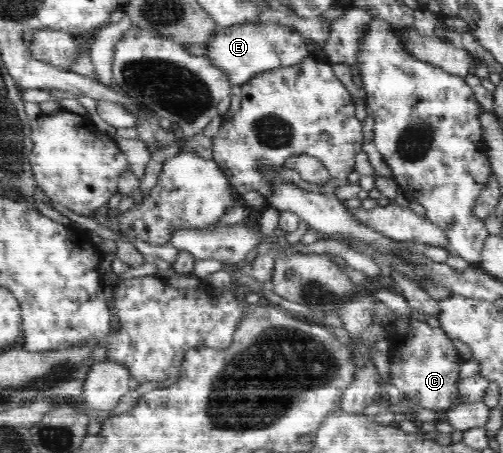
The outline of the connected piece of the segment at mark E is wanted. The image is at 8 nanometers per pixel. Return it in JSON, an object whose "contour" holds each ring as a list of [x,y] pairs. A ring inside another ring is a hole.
{"contour":[[[249,22],[244,25],[221,27],[213,40],[205,45],[211,65],[225,71],[231,86],[249,82],[259,72],[269,72],[275,68],[287,68],[303,62],[311,50],[318,50],[318,44],[306,38],[295,28],[288,26],[265,26],[265,23]]]}

